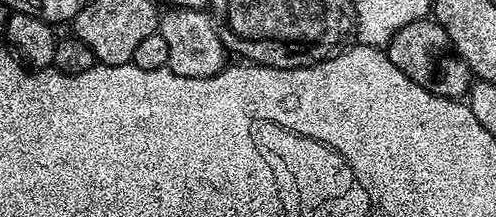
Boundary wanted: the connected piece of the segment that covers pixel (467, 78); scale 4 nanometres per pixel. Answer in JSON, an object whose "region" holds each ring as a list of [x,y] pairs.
{"region":[[[432,18],[413,21],[398,30],[389,40],[387,55],[399,70],[403,70],[403,74],[407,74],[407,78],[411,78],[411,82],[448,100],[461,100],[475,79],[461,57],[451,51],[447,30]]]}

